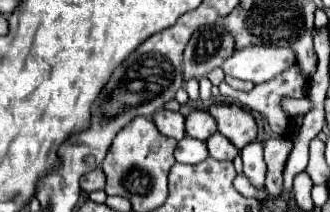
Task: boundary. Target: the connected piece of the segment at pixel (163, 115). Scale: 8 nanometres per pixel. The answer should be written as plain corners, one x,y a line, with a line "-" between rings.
159,109
159,111
155,111
153,121
163,135
173,137
177,141
185,137
185,117
181,113
175,113
169,109

